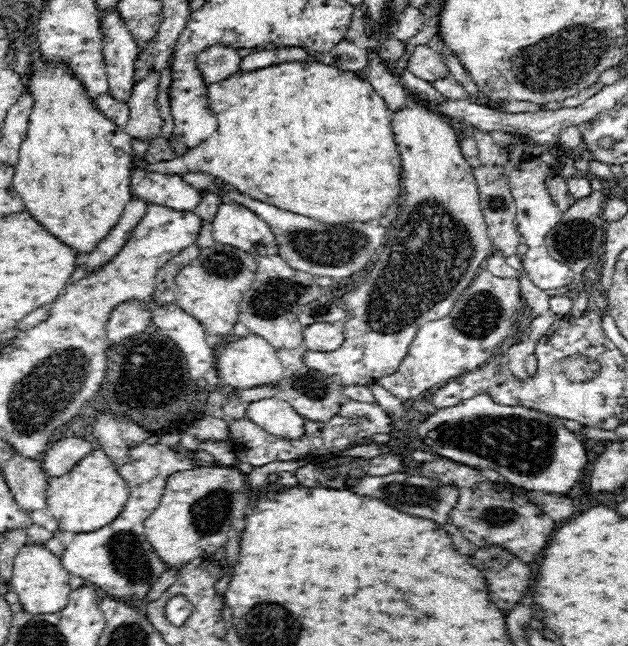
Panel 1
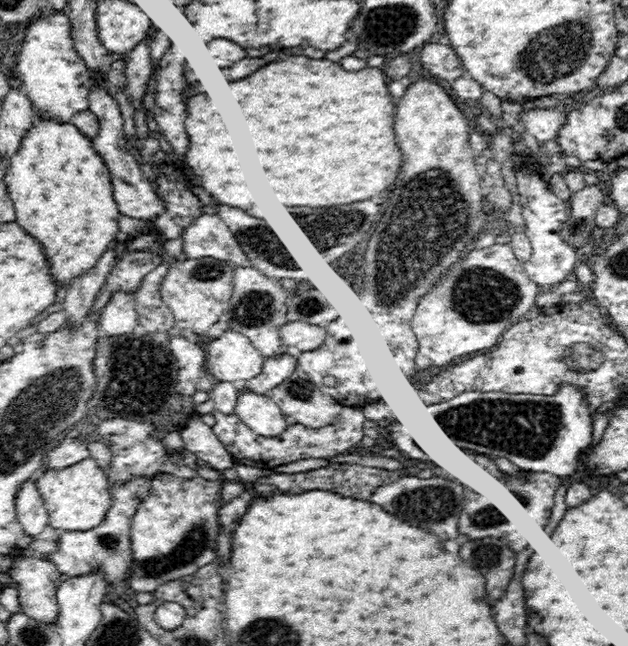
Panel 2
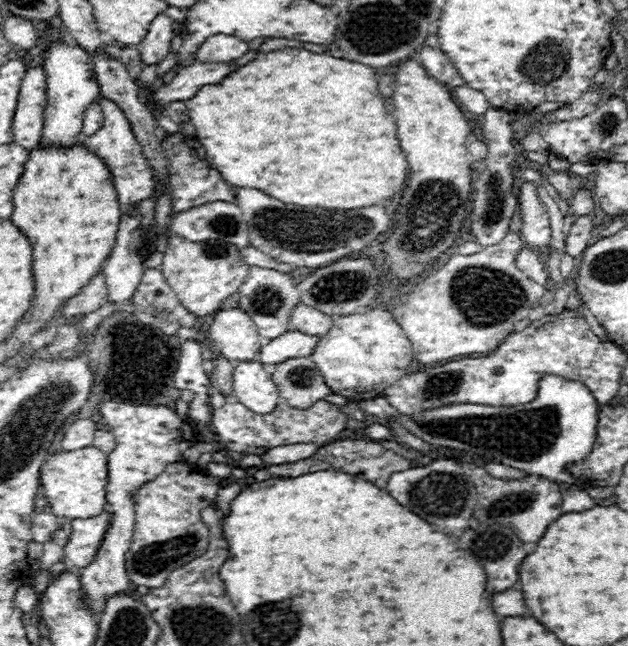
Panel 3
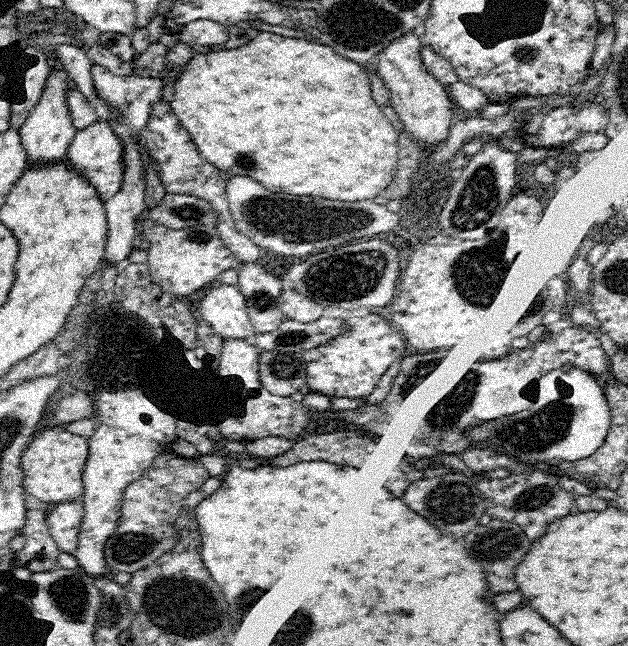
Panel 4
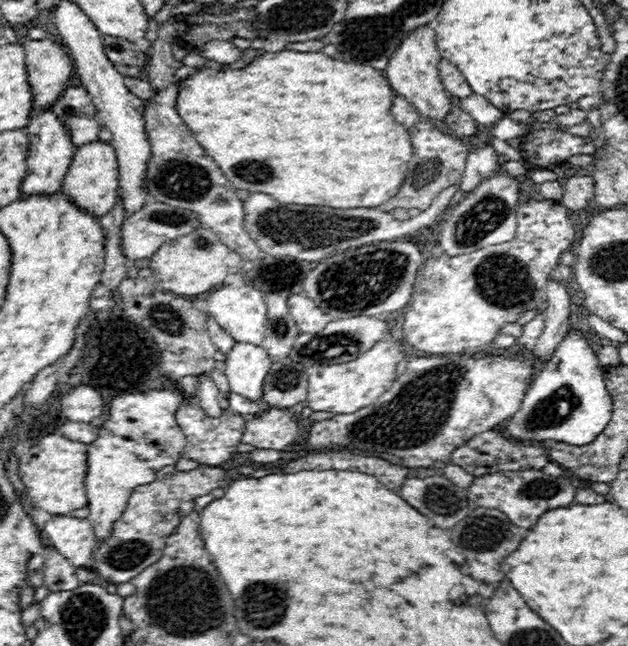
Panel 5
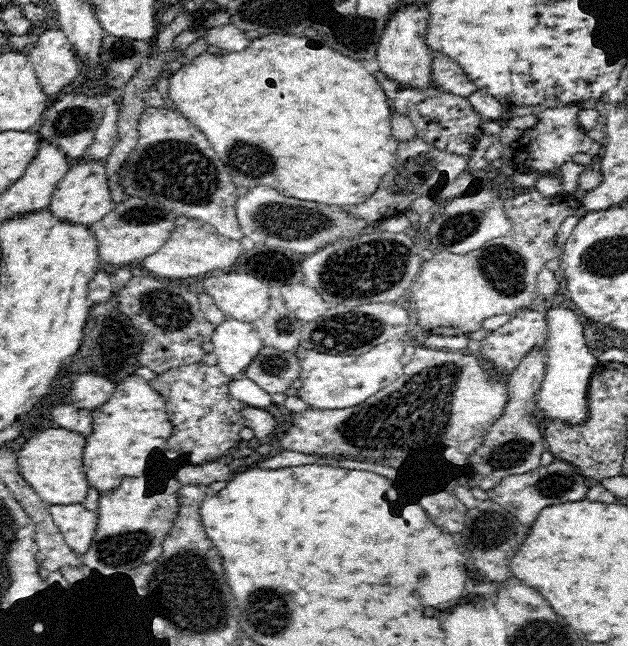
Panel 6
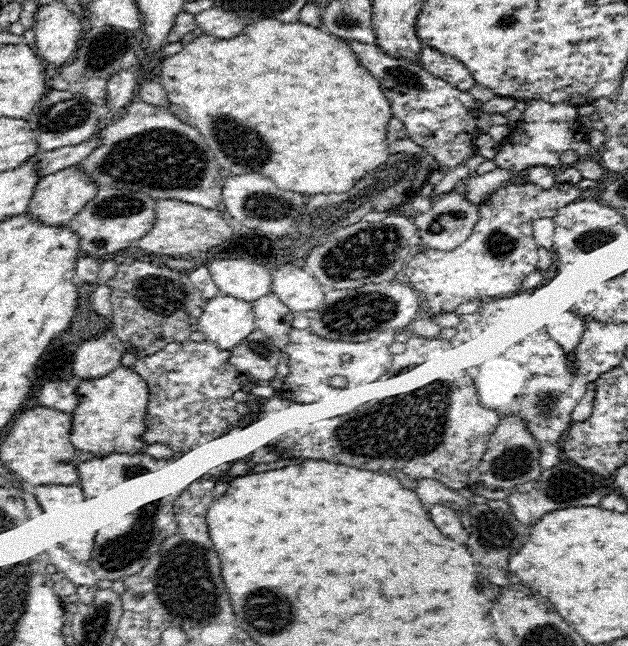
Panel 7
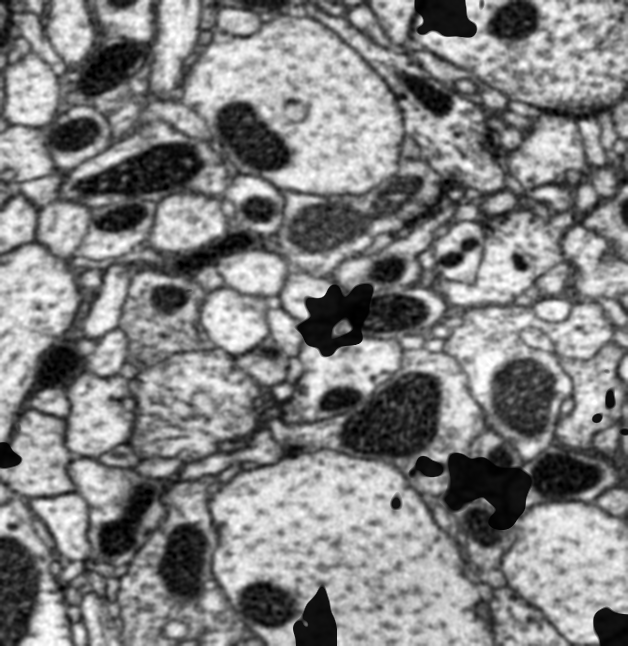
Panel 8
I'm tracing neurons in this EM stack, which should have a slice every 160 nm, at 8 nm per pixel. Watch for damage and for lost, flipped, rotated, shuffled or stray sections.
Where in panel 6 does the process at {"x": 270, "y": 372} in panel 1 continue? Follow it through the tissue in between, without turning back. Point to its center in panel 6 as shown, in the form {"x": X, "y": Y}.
{"x": 240, "y": 297}

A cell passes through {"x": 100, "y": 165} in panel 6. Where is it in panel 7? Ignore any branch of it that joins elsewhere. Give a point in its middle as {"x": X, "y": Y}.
{"x": 61, "y": 196}

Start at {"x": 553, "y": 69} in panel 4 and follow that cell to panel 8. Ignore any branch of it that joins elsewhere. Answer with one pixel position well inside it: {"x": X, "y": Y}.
{"x": 537, "y": 31}

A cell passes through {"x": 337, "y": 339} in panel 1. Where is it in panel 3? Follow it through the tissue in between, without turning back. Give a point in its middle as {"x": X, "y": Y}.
{"x": 308, "y": 321}

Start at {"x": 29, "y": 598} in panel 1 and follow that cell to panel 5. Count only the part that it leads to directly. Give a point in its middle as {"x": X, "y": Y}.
{"x": 81, "y": 638}

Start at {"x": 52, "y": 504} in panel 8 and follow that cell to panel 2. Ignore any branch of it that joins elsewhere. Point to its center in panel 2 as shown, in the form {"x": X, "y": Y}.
{"x": 108, "y": 549}

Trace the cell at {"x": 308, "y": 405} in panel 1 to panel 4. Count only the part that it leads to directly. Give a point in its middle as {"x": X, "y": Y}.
{"x": 284, "y": 373}

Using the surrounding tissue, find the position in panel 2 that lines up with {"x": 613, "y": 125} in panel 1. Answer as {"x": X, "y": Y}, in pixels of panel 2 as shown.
{"x": 614, "y": 117}

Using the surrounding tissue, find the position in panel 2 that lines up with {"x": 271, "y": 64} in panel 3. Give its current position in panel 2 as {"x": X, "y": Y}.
{"x": 271, "y": 65}

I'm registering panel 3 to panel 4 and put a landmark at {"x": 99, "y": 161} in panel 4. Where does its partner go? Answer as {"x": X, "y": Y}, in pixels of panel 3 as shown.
{"x": 108, "y": 168}

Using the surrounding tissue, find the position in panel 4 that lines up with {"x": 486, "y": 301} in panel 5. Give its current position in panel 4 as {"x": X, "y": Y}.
{"x": 473, "y": 292}

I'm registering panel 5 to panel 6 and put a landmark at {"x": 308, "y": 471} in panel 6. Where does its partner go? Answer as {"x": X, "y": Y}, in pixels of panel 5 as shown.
{"x": 306, "y": 473}

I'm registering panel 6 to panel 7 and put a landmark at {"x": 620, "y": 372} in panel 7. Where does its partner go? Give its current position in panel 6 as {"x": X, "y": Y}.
{"x": 614, "y": 360}

